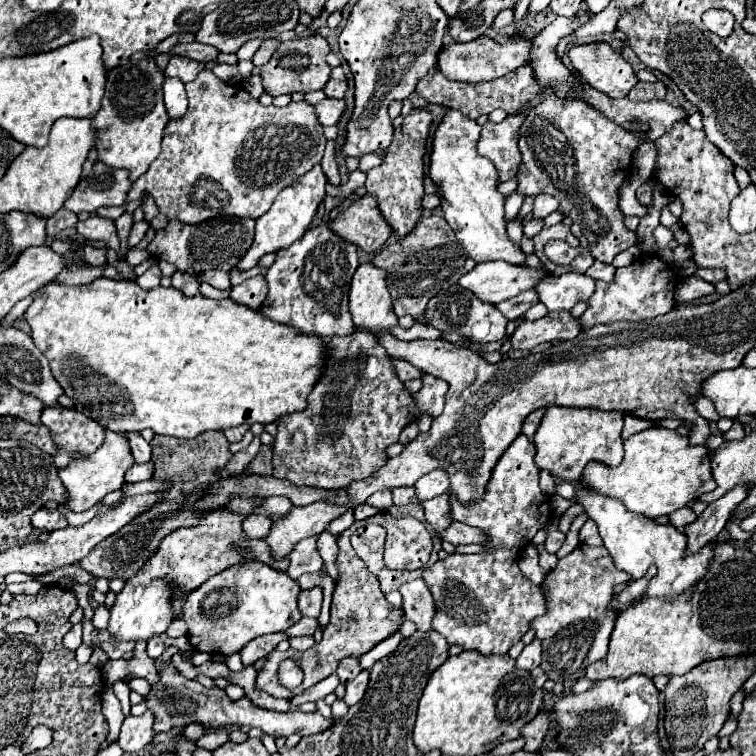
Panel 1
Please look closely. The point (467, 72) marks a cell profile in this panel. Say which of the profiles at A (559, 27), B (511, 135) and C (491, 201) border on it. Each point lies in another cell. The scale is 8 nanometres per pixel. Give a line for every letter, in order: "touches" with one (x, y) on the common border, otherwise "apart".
A: touches (530, 51)
B: apart
C: apart

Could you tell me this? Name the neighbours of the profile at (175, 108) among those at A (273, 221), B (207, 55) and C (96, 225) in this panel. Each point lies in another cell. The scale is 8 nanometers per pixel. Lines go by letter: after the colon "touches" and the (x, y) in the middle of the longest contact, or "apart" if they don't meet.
A: apart
B: apart
C: apart

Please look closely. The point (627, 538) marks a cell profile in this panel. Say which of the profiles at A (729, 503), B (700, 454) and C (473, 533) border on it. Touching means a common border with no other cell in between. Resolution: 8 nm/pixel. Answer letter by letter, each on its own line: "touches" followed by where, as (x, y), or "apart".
A: touches (686, 545)
B: touches (617, 499)
C: apart

